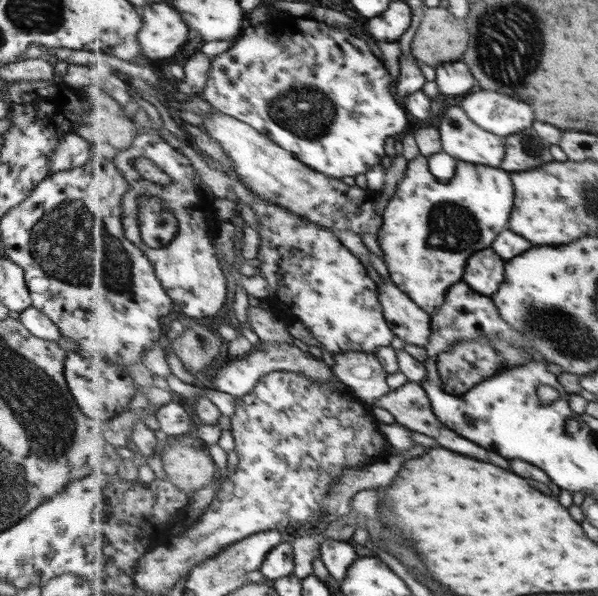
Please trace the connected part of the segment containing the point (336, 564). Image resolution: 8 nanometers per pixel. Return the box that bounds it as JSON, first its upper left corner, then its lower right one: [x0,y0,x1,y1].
[320,538,359,579]

